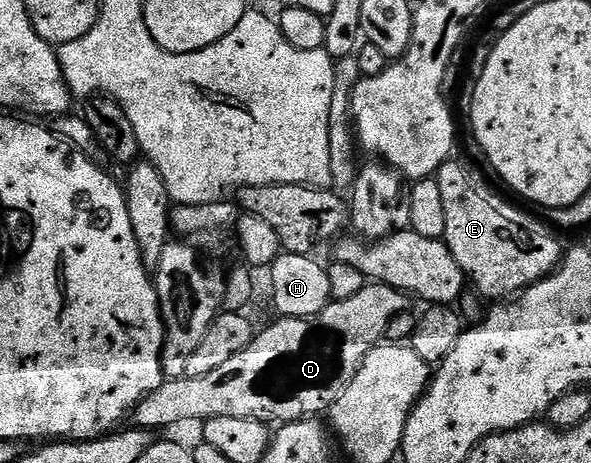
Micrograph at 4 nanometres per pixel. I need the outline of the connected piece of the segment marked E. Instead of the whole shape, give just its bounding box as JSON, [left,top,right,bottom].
[434,159,565,302]

